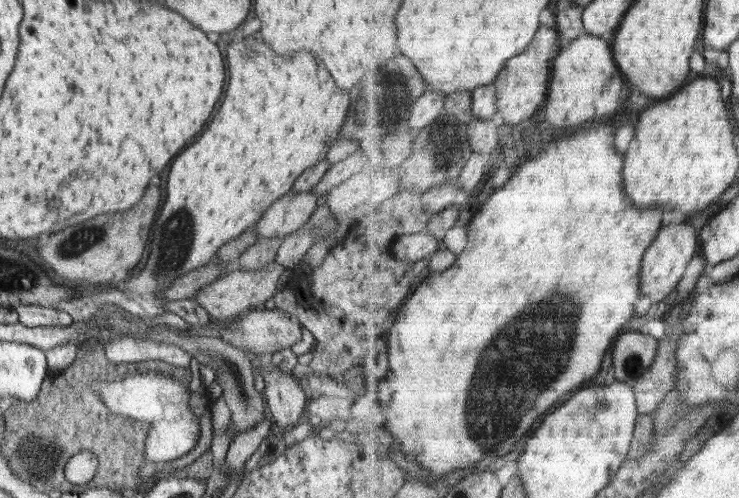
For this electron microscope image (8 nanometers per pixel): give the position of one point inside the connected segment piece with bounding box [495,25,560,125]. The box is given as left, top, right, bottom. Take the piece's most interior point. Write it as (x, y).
(524, 86)

